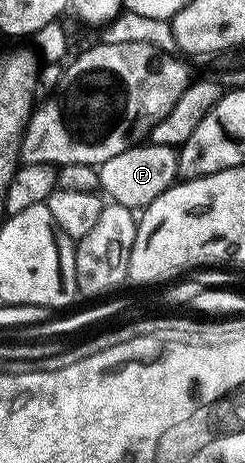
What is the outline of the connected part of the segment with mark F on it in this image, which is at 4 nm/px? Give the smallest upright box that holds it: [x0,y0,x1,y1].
[99,142,181,210]

